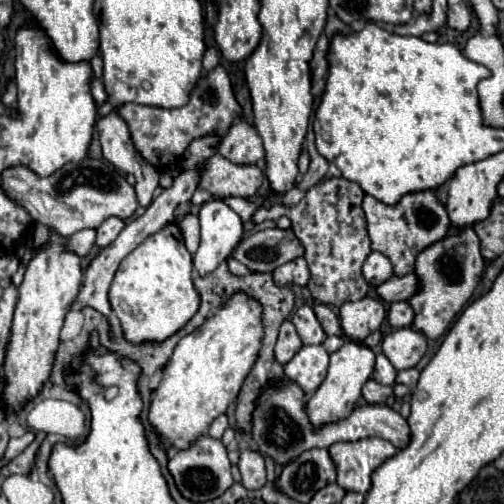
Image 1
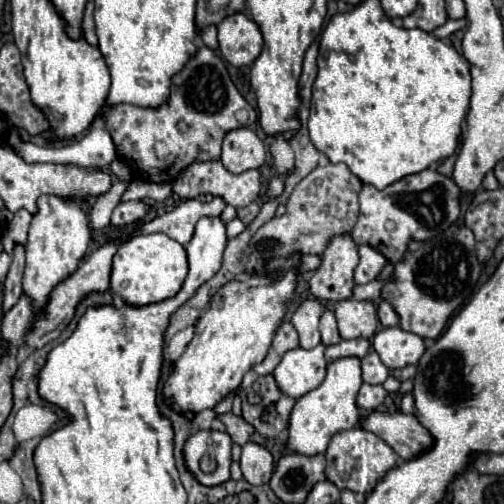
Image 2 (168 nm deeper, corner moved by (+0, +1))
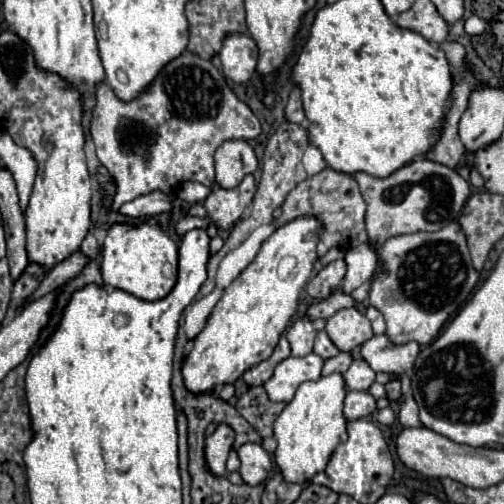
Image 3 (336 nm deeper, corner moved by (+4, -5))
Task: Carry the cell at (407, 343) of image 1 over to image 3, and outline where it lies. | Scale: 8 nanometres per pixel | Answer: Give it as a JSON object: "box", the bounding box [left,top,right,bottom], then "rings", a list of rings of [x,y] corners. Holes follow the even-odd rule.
{"box":[362,335,418,375],"rings":[[[374,335],[362,345],[362,357],[376,373],[384,371],[390,375],[402,375],[414,365],[418,357],[418,343],[410,341],[396,345],[386,335]]]}

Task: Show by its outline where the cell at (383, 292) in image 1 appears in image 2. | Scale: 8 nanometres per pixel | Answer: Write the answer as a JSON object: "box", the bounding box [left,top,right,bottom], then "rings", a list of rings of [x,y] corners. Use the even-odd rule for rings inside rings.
{"box":[352,281,384,301],"rings":[[[370,281],[366,285],[356,285],[352,289],[352,297],[354,301],[380,301],[380,289],[382,289],[384,281]]]}

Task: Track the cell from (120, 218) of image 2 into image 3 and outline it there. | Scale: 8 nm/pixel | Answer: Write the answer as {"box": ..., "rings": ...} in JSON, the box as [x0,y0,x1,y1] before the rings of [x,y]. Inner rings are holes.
{"box":[118,191,172,219],"rings":[[[154,191],[150,195],[142,195],[130,203],[124,203],[118,213],[124,215],[124,217],[130,217],[130,219],[144,219],[144,217],[154,217],[154,215],[160,215],[164,211],[170,211],[172,209],[172,201],[166,193],[160,193],[160,191]]]}

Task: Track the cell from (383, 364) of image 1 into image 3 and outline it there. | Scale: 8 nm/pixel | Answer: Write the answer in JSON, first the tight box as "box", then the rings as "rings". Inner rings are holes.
{"box":[344,359,376,391],"rings":[[[354,359],[350,369],[344,373],[344,381],[346,381],[348,391],[350,389],[366,391],[376,381],[376,373],[372,371],[372,367],[364,359]]]}

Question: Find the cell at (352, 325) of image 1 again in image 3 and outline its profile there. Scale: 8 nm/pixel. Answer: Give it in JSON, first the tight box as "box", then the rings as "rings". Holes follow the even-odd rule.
{"box":[326,307,374,351],"rings":[[[356,307],[334,313],[326,323],[326,333],[340,351],[352,351],[374,335],[370,321]]]}

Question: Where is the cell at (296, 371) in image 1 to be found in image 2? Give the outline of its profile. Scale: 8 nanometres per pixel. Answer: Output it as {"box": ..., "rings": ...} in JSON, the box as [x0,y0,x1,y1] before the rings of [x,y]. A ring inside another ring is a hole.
{"box":[272,345,326,399],"rings":[[[318,345],[314,349],[296,347],[288,351],[272,375],[284,395],[294,399],[306,395],[308,391],[316,389],[326,377],[324,345]]]}

